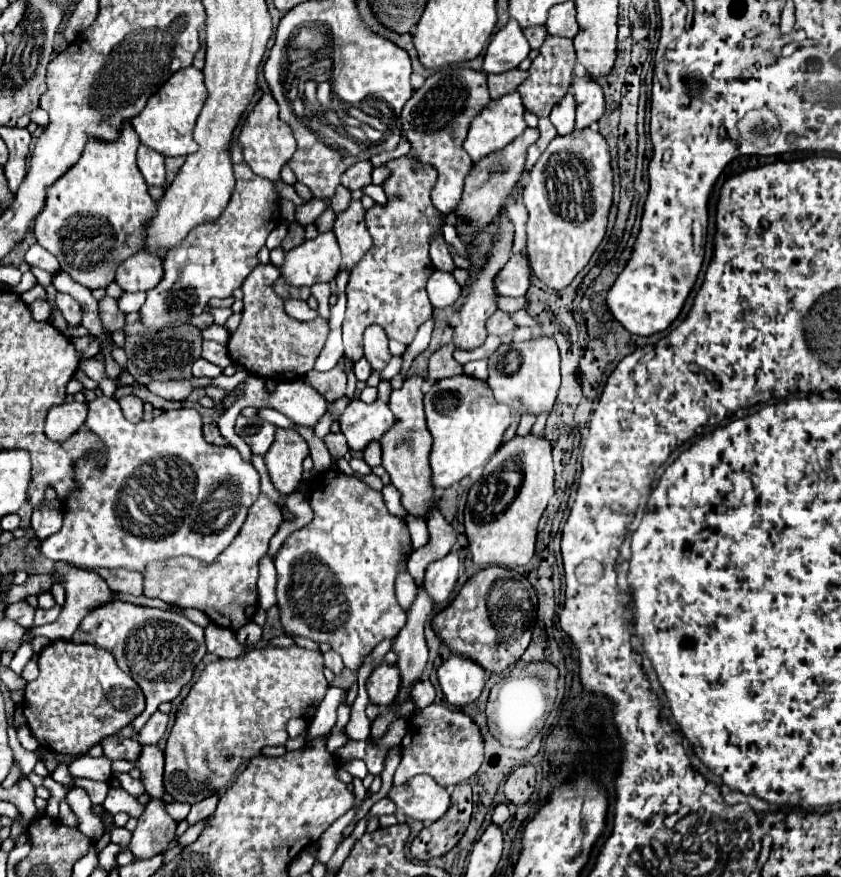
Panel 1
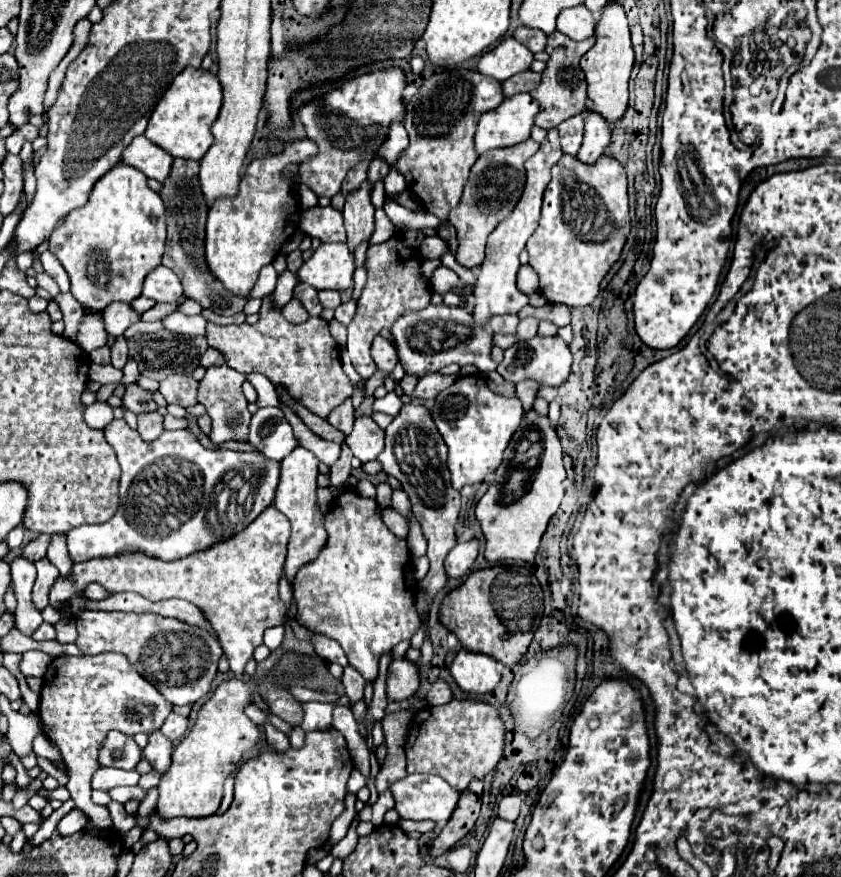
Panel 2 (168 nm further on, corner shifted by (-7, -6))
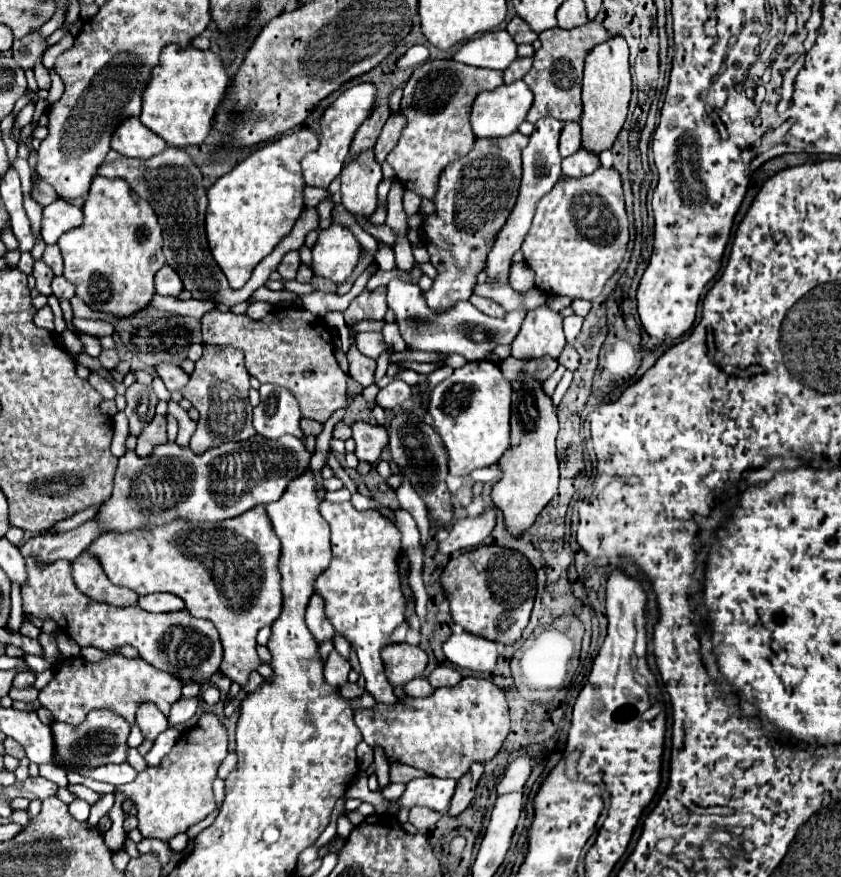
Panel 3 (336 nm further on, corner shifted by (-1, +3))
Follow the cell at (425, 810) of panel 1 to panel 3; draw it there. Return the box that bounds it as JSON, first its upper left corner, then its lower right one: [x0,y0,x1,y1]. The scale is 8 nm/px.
[399,776,457,812]

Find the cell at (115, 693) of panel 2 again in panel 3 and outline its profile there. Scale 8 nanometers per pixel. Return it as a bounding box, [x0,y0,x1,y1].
[39,654,181,726]

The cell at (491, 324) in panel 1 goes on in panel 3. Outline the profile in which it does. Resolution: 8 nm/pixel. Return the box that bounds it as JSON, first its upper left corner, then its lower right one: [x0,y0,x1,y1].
[471,296,507,318]

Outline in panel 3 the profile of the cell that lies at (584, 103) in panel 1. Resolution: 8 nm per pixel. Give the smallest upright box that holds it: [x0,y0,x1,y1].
[563,146,599,178]

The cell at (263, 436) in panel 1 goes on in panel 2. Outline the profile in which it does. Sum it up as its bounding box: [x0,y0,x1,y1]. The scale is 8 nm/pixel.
[249,407,299,459]

